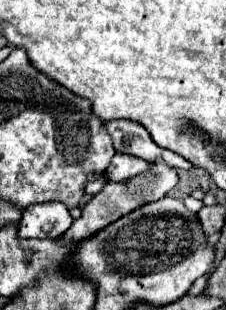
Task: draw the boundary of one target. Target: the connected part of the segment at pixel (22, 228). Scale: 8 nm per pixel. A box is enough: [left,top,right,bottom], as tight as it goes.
[18,203,72,239]

